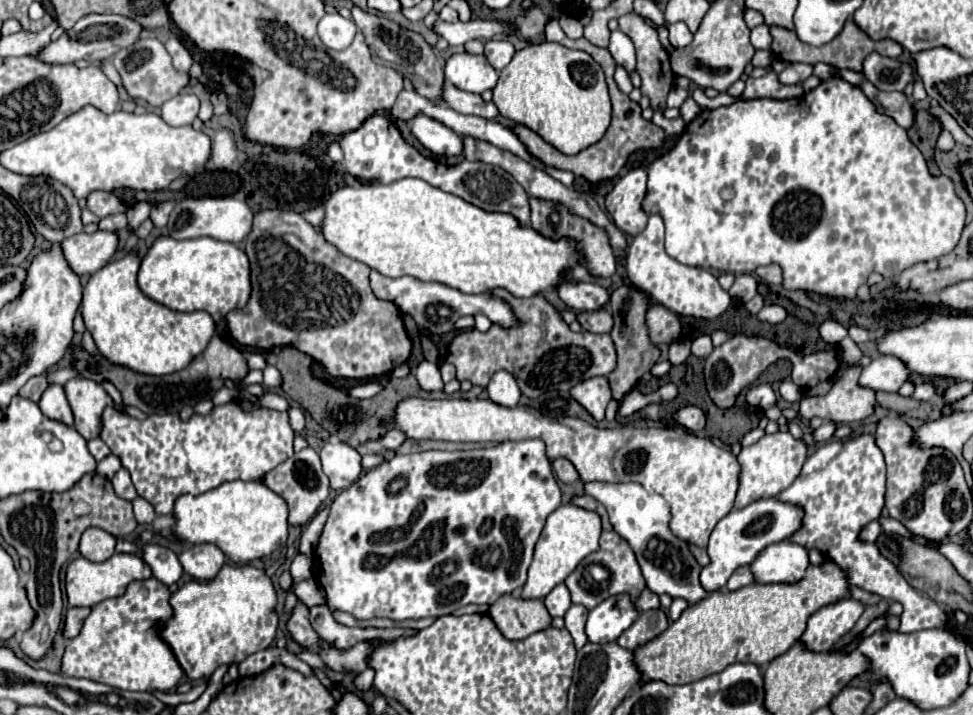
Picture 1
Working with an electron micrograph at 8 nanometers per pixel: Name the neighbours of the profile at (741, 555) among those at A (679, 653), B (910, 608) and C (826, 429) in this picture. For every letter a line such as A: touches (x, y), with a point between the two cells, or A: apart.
A: touches (715, 590)
B: touches (795, 506)
C: apart

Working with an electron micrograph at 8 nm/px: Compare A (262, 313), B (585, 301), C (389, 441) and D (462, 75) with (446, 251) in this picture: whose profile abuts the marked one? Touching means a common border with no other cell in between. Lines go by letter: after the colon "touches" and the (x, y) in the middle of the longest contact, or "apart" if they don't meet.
A: touches (341, 252)
B: touches (561, 278)
C: apart
D: apart

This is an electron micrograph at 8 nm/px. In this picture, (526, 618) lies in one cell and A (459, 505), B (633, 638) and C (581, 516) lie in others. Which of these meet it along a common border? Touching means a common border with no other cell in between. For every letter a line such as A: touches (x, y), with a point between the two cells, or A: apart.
A: touches (502, 596)
B: apart
C: touches (530, 598)

